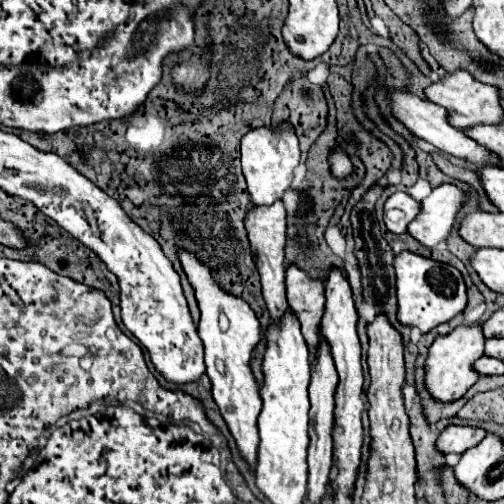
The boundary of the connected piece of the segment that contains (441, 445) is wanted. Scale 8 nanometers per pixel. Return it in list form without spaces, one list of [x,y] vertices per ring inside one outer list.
[[[448,424],[440,434],[436,446],[444,454],[448,452],[466,452],[474,444],[478,444],[486,436],[486,430],[480,426],[462,426],[462,424]]]

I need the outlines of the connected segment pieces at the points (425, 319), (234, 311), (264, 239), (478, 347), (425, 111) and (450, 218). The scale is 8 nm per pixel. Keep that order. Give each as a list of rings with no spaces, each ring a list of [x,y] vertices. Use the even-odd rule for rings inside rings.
[[[408,250],[396,254],[394,268],[398,288],[398,320],[402,324],[418,326],[422,332],[430,332],[466,308],[466,284],[458,268]]]
[[[180,252],[180,262],[184,266],[184,272],[190,278],[190,284],[196,290],[196,300],[202,312],[200,324],[198,324],[198,336],[204,344],[204,362],[206,362],[206,374],[212,382],[212,396],[214,402],[220,408],[222,418],[226,420],[242,456],[248,460],[248,464],[254,468],[256,464],[256,448],[258,448],[258,428],[256,418],[260,414],[260,396],[258,396],[258,384],[250,372],[250,352],[262,338],[262,328],[252,312],[252,308],[236,298],[228,296],[216,280],[212,280],[208,268],[196,260],[196,256],[188,252]]]
[[[276,200],[270,206],[254,206],[254,204],[250,204],[250,208],[246,212],[246,218],[244,218],[244,226],[246,226],[246,232],[248,232],[252,258],[256,262],[258,272],[260,272],[266,306],[270,310],[272,320],[276,320],[288,310],[286,288],[284,288],[284,260],[286,260],[284,248],[286,248],[286,240],[288,238],[286,238],[286,208],[284,208],[282,200]]]
[[[462,324],[450,334],[434,340],[426,360],[426,386],[434,398],[452,402],[466,394],[466,390],[480,378],[480,374],[474,370],[474,362],[484,354],[484,342],[486,338],[482,334],[482,324]]]
[[[390,92],[390,98],[392,98],[394,116],[396,116],[400,122],[404,122],[406,128],[408,128],[414,136],[430,142],[430,144],[432,144],[434,148],[438,148],[440,152],[446,152],[446,154],[450,154],[450,156],[468,160],[468,162],[472,162],[472,164],[478,166],[478,168],[480,168],[480,166],[496,166],[496,164],[500,162],[500,160],[496,160],[498,156],[496,156],[494,152],[490,152],[488,148],[480,146],[476,140],[472,140],[470,136],[466,136],[462,130],[456,130],[456,128],[448,122],[448,112],[446,112],[442,106],[438,106],[438,104],[434,104],[434,102],[428,102],[428,100],[420,100],[418,96],[414,96],[414,94],[410,94],[410,92]]]
[[[456,184],[436,186],[430,196],[422,200],[420,214],[408,224],[408,232],[428,248],[446,242],[464,202],[466,192]]]

